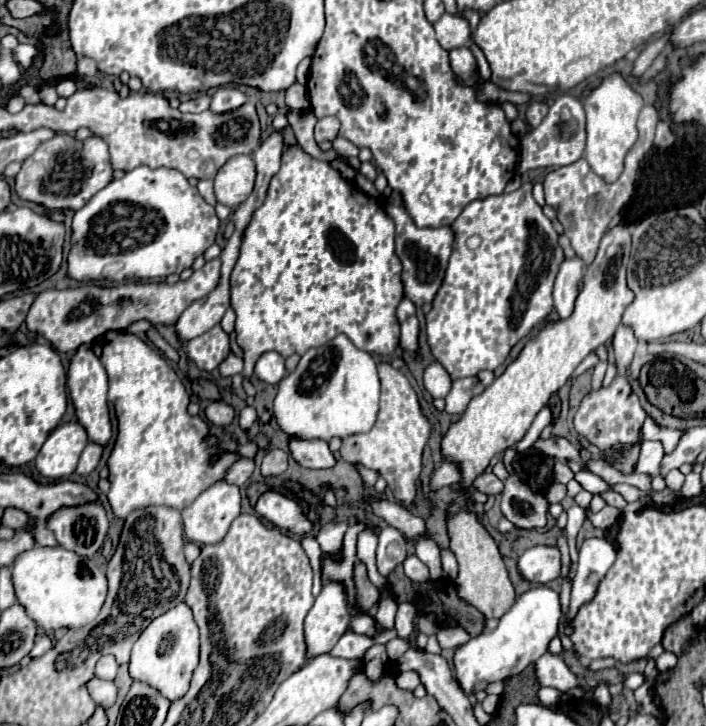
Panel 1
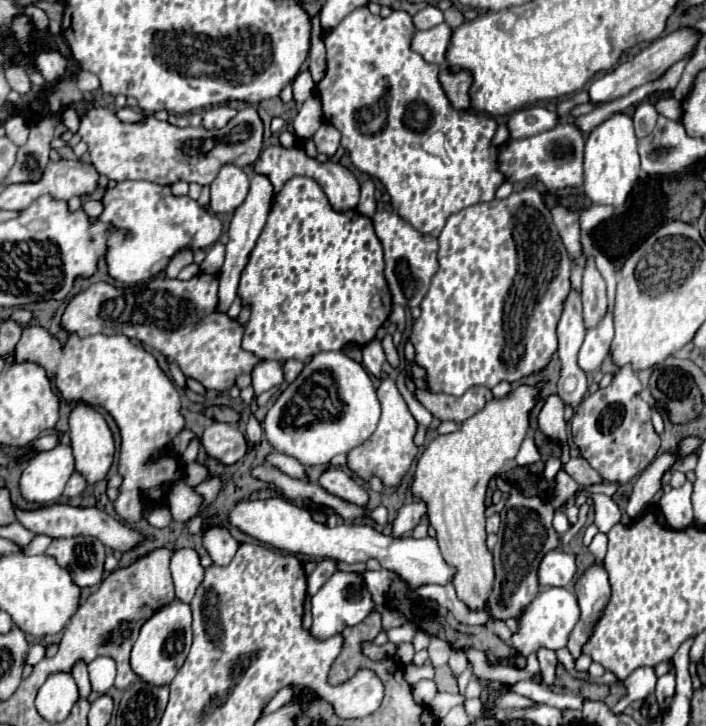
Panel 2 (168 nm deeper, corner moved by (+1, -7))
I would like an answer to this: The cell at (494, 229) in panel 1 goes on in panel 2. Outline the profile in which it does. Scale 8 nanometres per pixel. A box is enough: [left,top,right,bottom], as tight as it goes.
[411,189,571,397]

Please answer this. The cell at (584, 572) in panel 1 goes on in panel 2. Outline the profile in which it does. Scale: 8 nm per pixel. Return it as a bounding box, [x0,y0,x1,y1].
[567,563,609,657]

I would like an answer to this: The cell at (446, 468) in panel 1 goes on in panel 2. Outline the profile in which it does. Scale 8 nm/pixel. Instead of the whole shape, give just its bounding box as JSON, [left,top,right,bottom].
[391,501,427,537]

